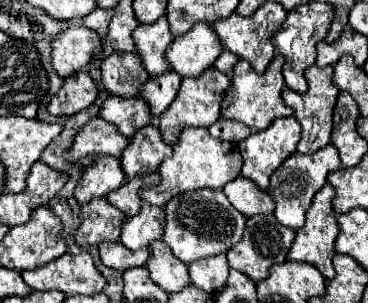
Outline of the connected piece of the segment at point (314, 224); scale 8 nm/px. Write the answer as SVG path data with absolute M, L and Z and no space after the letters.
M328 183L314 195L312 199L312 205L306 213L306 223L302 229L296 231L296 239L288 251L288 259L290 261L302 261L302 263L310 263L314 265L328 281L336 275L334 273L334 267L332 267L332 257L334 257L334 241L340 233L340 227L338 227L338 215L334 213L332 209L332 199L334 199L334 187L330 187Z

